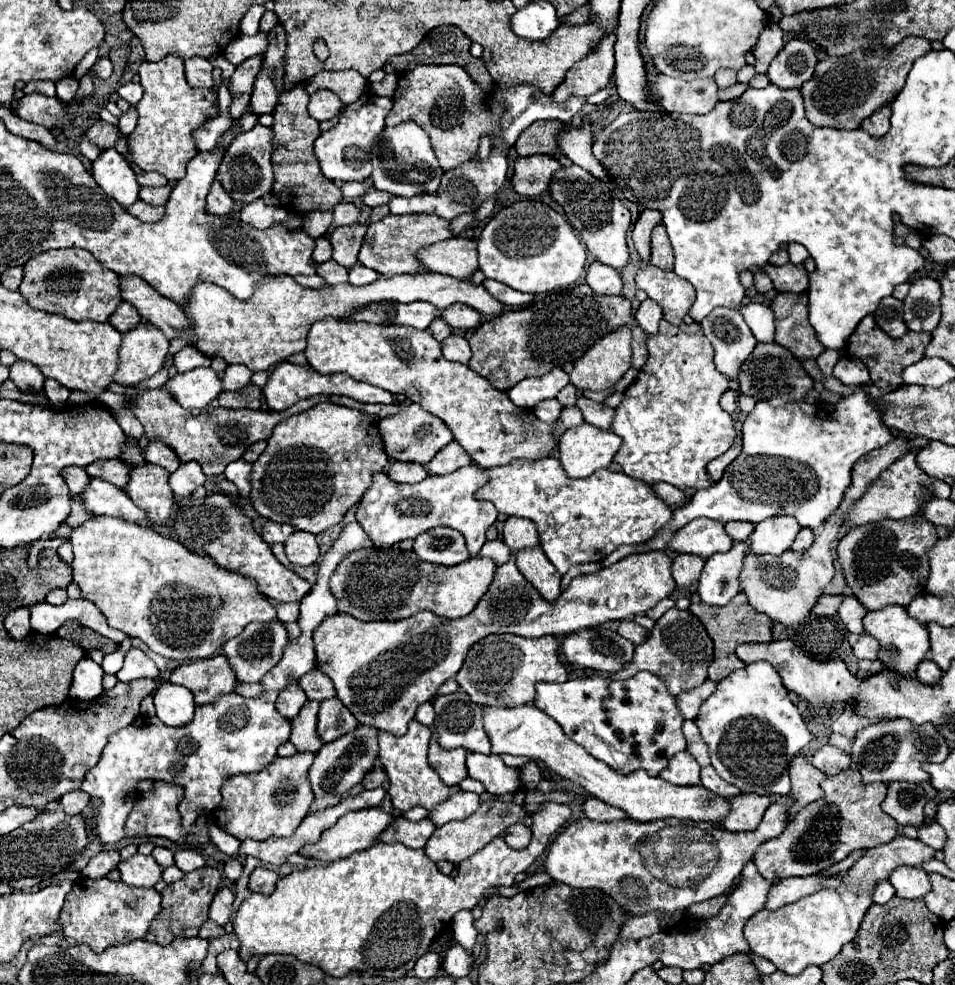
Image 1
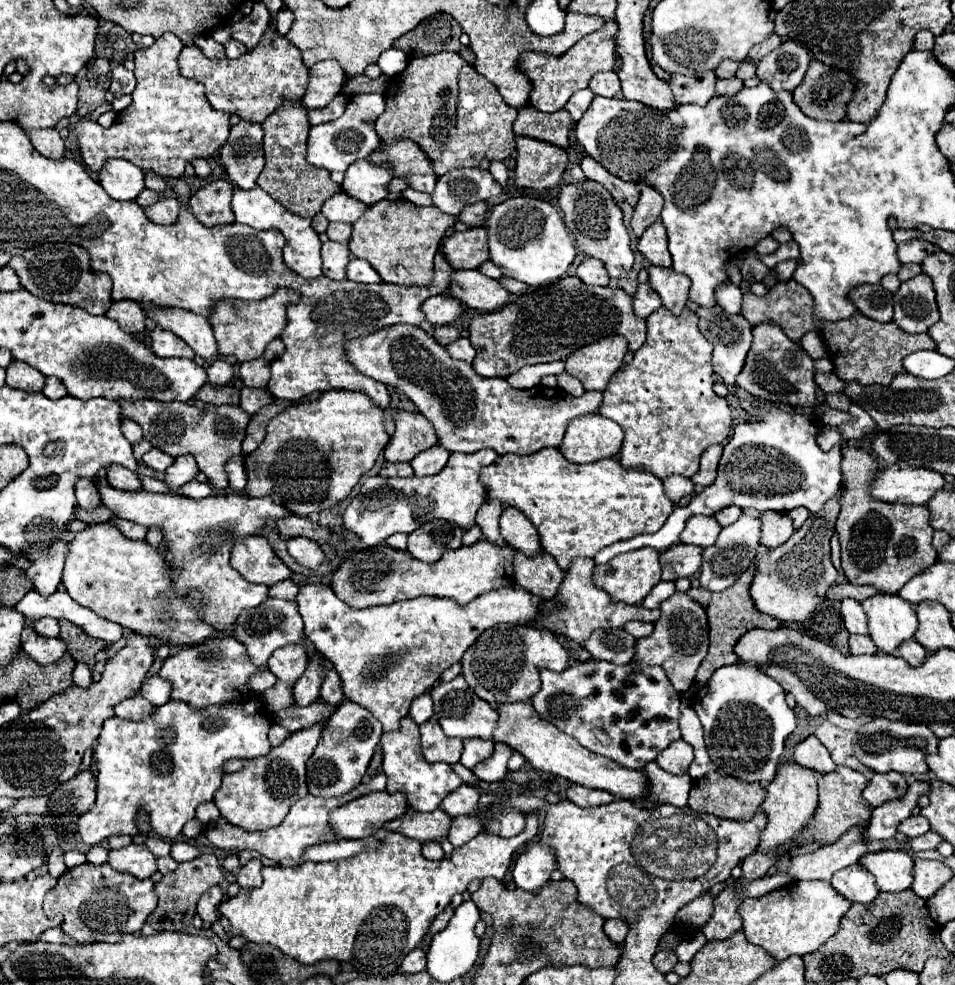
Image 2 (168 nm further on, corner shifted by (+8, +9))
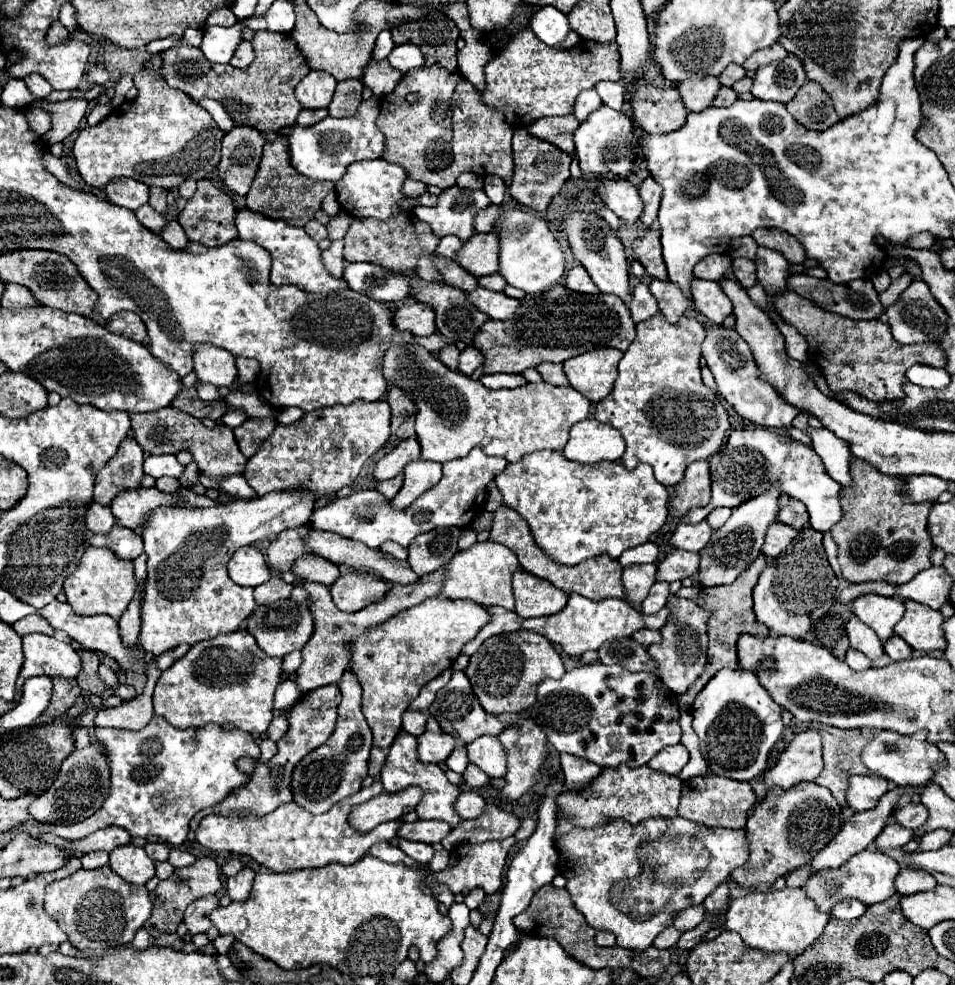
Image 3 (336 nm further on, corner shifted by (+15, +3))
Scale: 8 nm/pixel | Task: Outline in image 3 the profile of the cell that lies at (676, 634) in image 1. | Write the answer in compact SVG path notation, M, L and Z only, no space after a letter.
M675 596L669 598L669 608L675 614L675 618L671 622L667 622L665 628L661 628L663 640L659 644L649 646L647 650L659 664L659 678L675 694L683 694L701 676L701 672L707 664L707 620L709 620L709 612L691 600L675 598Z

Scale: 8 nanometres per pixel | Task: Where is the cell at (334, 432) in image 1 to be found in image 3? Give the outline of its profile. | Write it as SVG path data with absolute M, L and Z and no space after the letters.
M355 400L347 406L331 406L331 408L319 408L313 410L309 414L305 414L301 420L283 426L277 424L275 432L261 444L261 448L257 450L257 454L253 458L249 458L243 472L243 476L249 482L249 486L257 492L257 496L265 496L267 492L275 492L275 490L287 490L287 488L309 488L313 490L317 496L323 494L333 494L337 490L341 490L343 486L351 484L361 466L381 448L385 446L385 442L391 436L391 406L387 400L377 400L377 402L363 402L363 400Z

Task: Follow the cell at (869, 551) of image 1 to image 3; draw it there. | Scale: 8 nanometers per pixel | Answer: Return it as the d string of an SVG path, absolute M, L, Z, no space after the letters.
M851 460L853 486L841 488L843 518L833 526L831 534L839 546L839 564L843 578L849 582L885 580L905 584L917 572L931 568L929 554L933 550L927 532L927 516L933 502L913 502L905 496L905 480L875 470L869 462Z

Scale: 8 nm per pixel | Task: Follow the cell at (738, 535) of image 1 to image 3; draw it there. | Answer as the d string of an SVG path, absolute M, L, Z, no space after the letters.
M715 508L715 510L707 516L707 522L709 522L709 526L711 526L713 530L717 530L717 528L721 528L721 526L727 522L729 516L731 516L731 508Z

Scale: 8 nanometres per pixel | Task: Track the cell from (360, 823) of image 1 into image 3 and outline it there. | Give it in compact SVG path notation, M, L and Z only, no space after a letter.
M409 786L395 794L383 792L381 796L355 806L351 812L351 822L357 830L367 832L367 830L375 828L377 824L383 824L389 820L399 820L407 812L415 810L415 806L419 804L419 800L423 796L421 792L423 790L419 786Z

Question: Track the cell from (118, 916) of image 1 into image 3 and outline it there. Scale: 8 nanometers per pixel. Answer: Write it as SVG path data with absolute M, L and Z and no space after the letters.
M109 866L97 868L97 870L77 870L75 874L55 880L47 886L45 892L45 910L51 918L55 918L61 926L61 930L69 936L69 942L79 950L107 950L111 946L123 946L129 944L135 936L135 932L145 924L145 920L151 916L151 900L145 886L133 886L113 874Z

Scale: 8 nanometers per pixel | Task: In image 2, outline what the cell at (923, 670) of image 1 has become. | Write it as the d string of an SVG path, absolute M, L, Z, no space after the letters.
M912 638L912 640L906 640L906 642L898 648L898 654L900 654L900 658L904 658L908 664L918 666L918 664L924 660L926 650Z

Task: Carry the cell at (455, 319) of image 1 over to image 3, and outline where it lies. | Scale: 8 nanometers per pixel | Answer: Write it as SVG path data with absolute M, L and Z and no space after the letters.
M421 302L401 304L393 310L393 326L399 332L411 332L413 336L431 336L435 332L435 318L433 308Z

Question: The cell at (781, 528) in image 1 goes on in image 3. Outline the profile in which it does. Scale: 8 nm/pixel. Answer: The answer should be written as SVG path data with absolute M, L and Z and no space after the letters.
M775 522L769 530L767 530L767 536L765 536L765 546L763 546L763 554L769 556L769 558L777 558L785 546L799 534L799 530L787 526L787 524L781 524L781 522Z

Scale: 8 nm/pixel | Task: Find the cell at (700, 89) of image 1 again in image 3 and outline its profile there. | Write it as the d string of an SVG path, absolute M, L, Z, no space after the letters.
M709 76L709 78L703 78L703 80L681 82L677 88L681 92L681 98L683 98L687 110L701 112L701 110L711 106L713 98L717 96L717 92L721 88L721 82L719 82L719 78Z

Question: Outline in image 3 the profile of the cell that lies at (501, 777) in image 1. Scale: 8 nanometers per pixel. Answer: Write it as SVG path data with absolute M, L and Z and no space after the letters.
M463 746L455 748L455 750L451 752L451 756L445 760L445 764L447 764L453 772L463 774L463 772L465 772L465 768L469 766L469 760L465 758L465 748L463 748Z

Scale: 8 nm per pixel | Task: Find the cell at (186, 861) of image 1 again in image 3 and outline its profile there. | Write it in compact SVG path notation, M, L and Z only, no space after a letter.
M171 848L169 862L175 868L183 868L183 866L191 866L195 862L195 856L191 852L185 852L185 850L179 850L179 848Z

